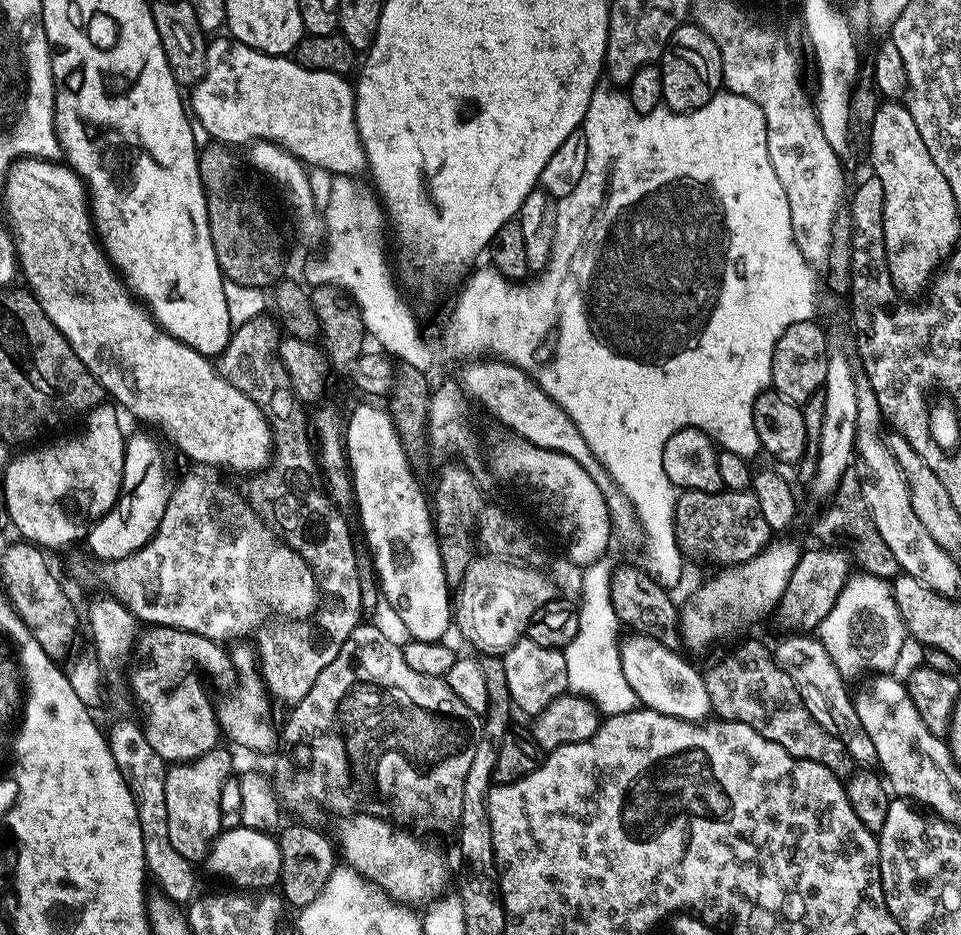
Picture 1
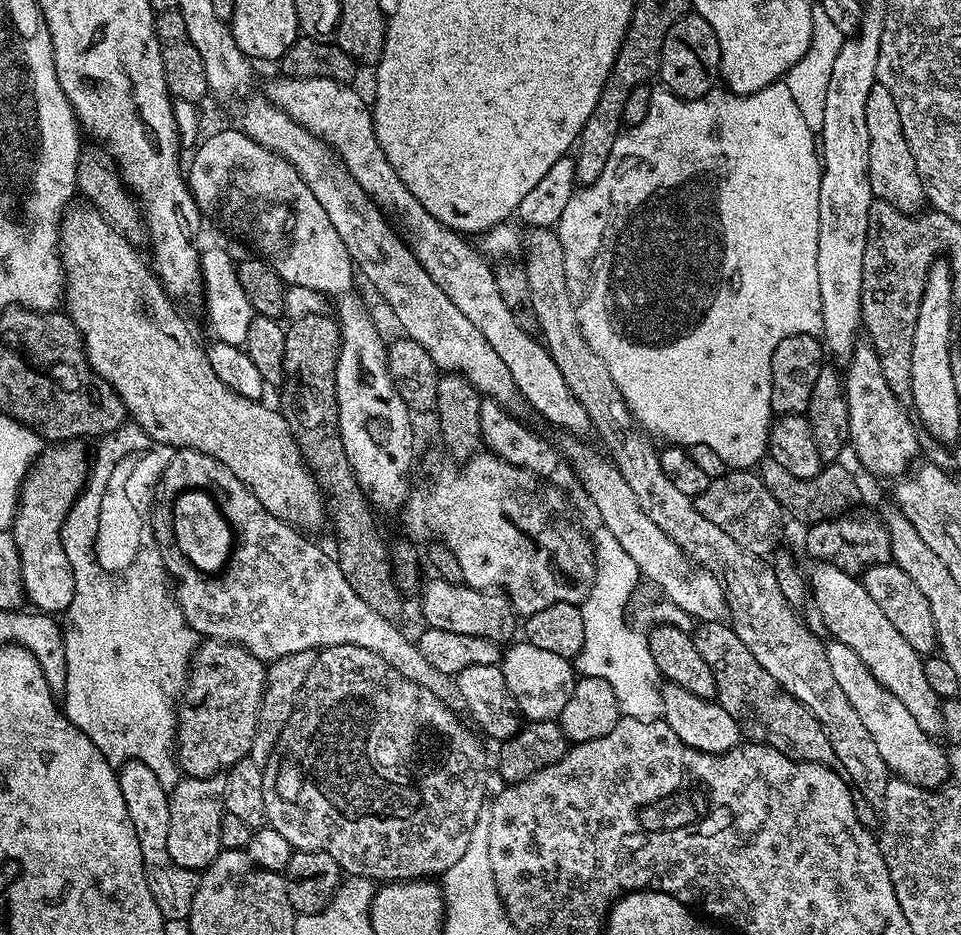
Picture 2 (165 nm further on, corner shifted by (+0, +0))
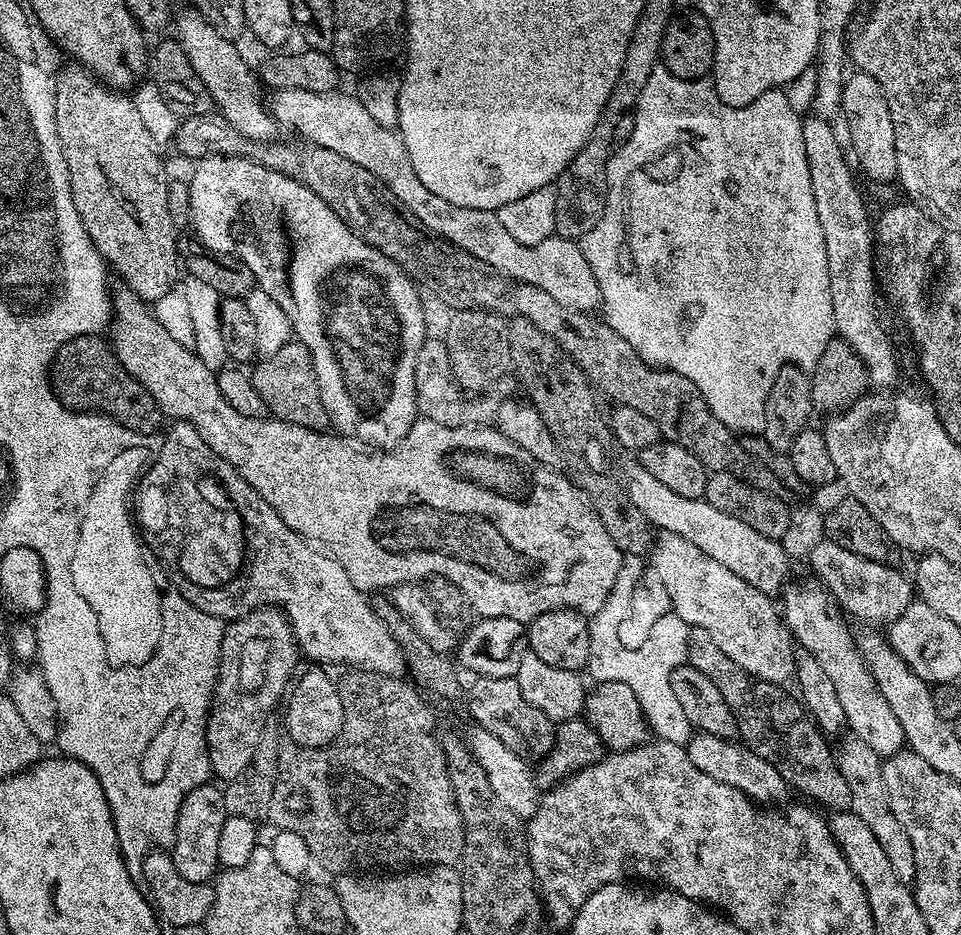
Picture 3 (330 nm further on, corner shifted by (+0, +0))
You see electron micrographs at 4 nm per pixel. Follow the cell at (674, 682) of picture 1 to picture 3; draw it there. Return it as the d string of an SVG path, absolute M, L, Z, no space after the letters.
M697 731L686 747L690 754L690 762L694 762L694 766L698 766L702 774L710 774L710 778L718 778L718 782L734 786L734 790L738 790L757 805L776 806L784 795L789 795L790 789L782 774L778 774L778 770L774 770L770 762L758 758L758 754L754 754L735 739L724 739Z

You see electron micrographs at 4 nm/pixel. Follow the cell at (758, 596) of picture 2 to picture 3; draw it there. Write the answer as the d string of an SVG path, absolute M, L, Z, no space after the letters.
M845 735L840 742L840 745L835 745L834 755L842 778L846 778L846 786L850 786L850 810L855 816L862 818L862 822L866 822L866 827L874 833L874 838L878 838L886 858L890 858L894 874L898 874L904 884L911 885L916 879L914 848L910 846L910 838L906 838L904 827L900 825L898 818L894 818L894 810L890 810L886 786L882 782L882 757L874 754L874 750L870 750L870 746L866 746L866 742L862 742L857 736Z

